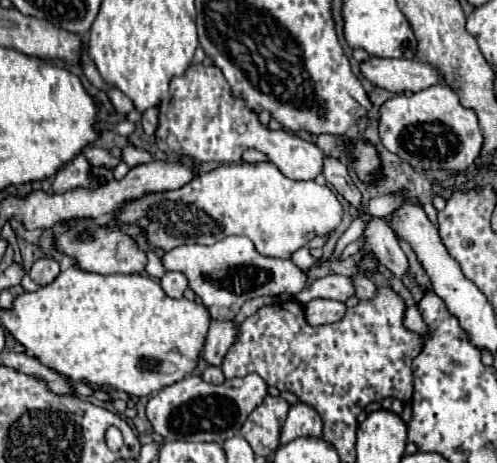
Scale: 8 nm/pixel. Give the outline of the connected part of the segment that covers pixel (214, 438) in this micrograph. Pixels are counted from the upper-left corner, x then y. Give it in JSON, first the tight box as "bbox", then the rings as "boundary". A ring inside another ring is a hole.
{"bbox":[147,374,267,442],"boundary":[[[259,374],[231,378],[223,384],[209,384],[201,376],[185,376],[183,380],[159,390],[147,404],[147,418],[153,430],[165,440],[187,442],[225,442],[241,432],[245,418],[263,402],[267,384]]]}

